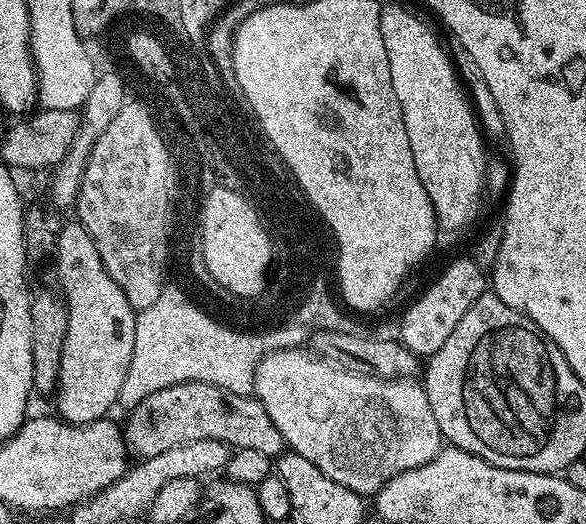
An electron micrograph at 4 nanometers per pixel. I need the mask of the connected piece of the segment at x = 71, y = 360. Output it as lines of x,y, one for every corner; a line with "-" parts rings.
78,220
71,221
61,230
59,227
54,251
59,293
64,309
68,311
66,340
62,344
62,360
58,368
60,380
54,401
55,413
65,423
85,426
105,417
108,409
120,401
122,380
126,380
134,356
137,311
132,309
130,300
126,300
122,288
110,280
110,272
106,272
90,232
86,232

